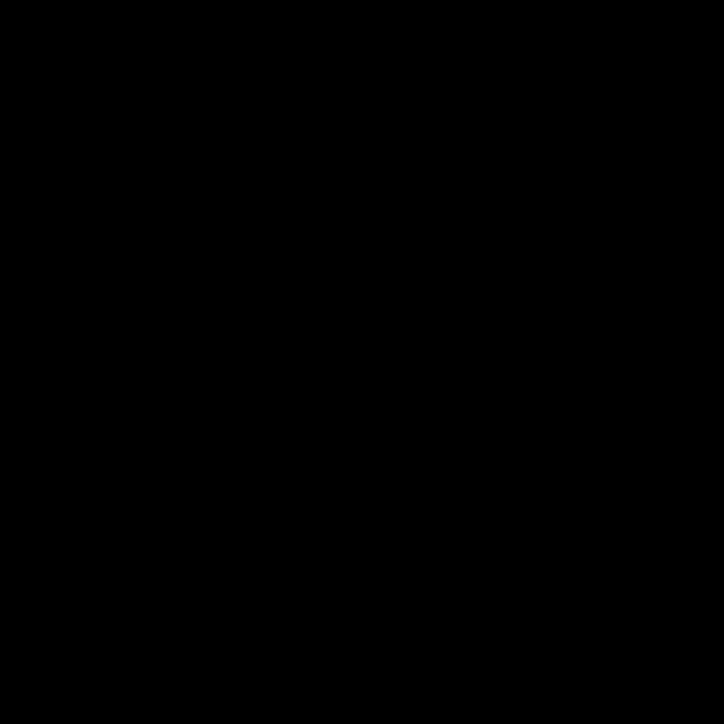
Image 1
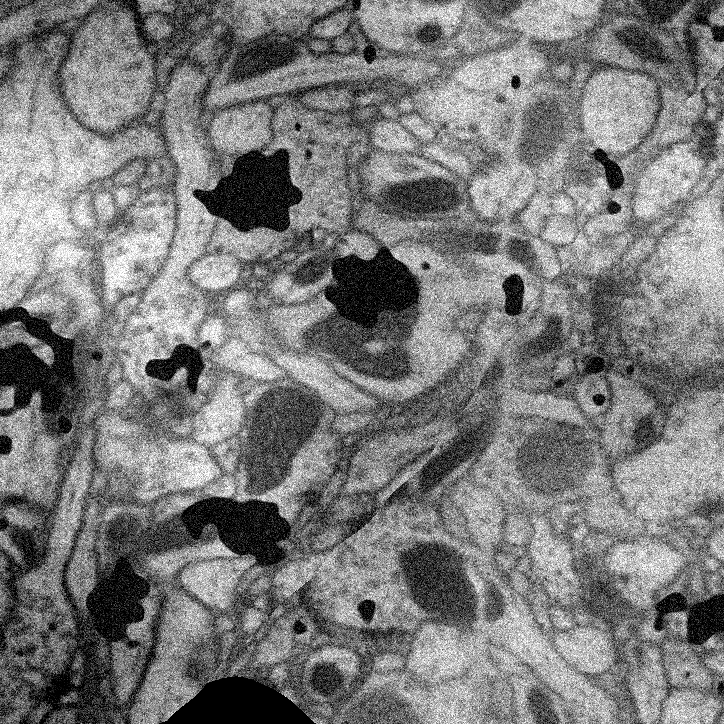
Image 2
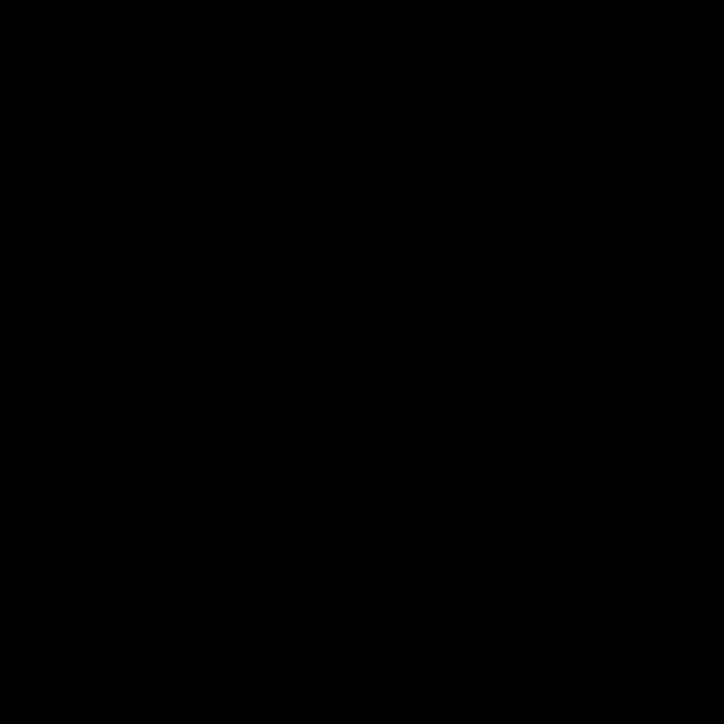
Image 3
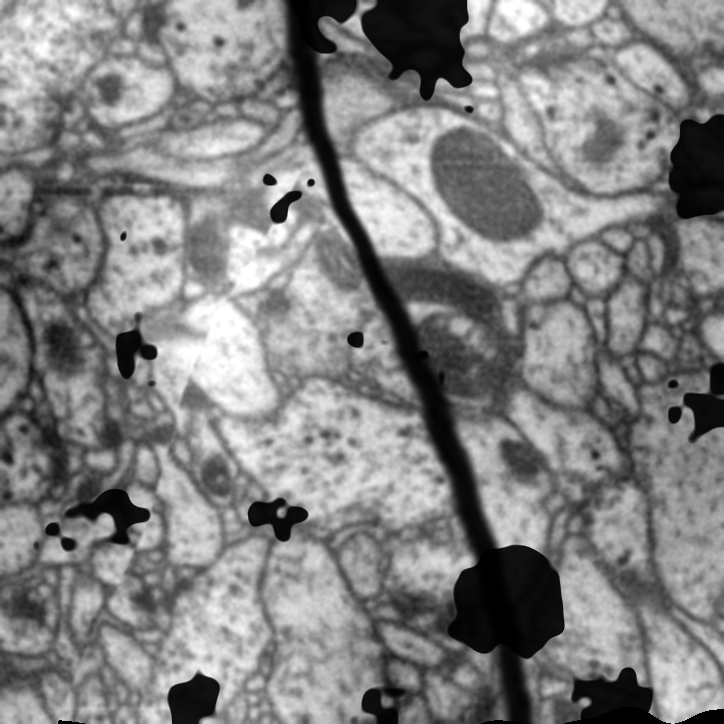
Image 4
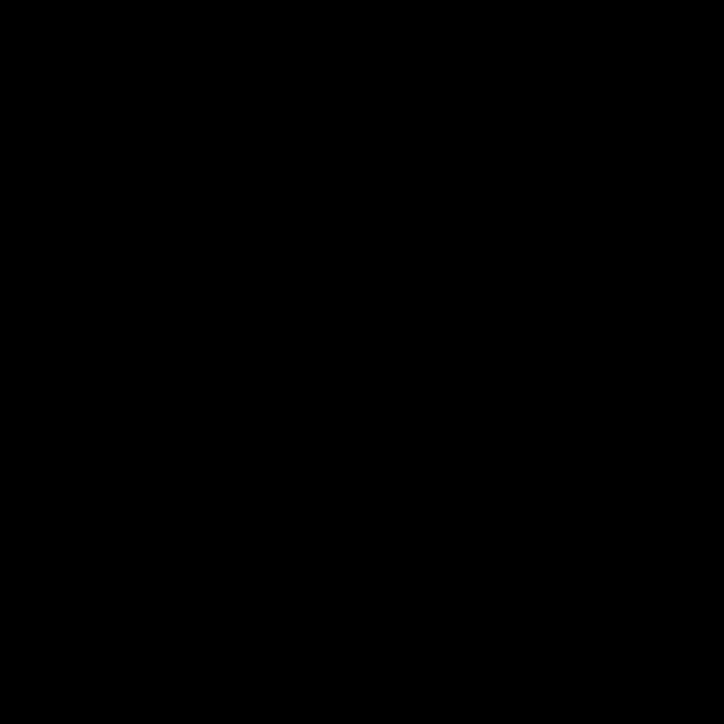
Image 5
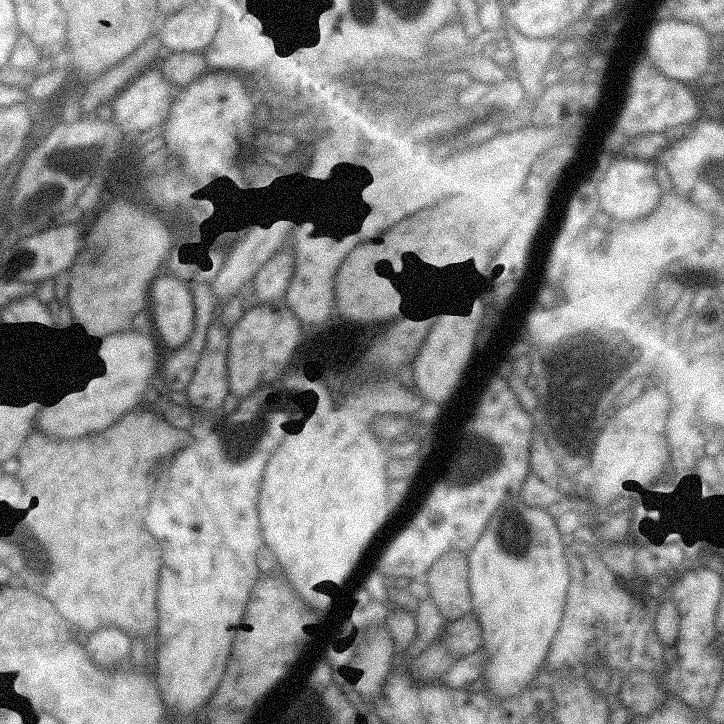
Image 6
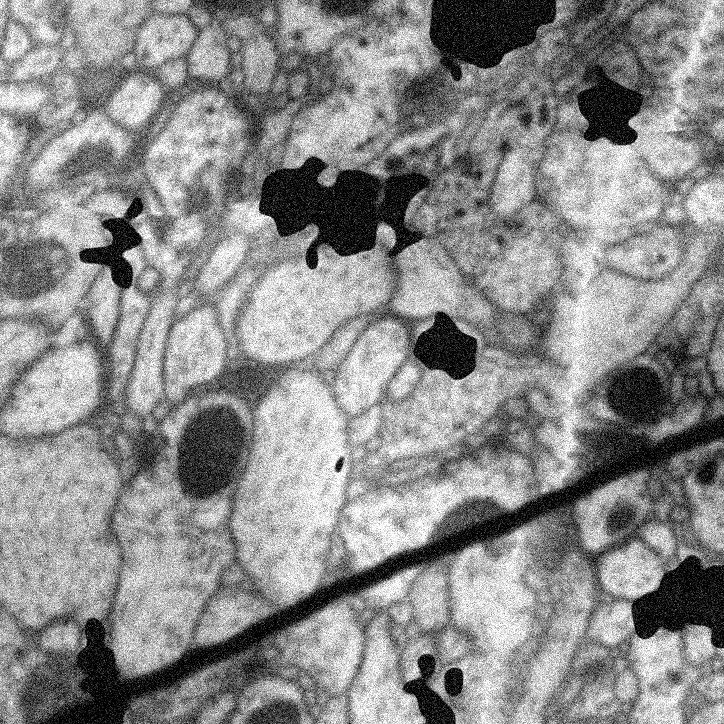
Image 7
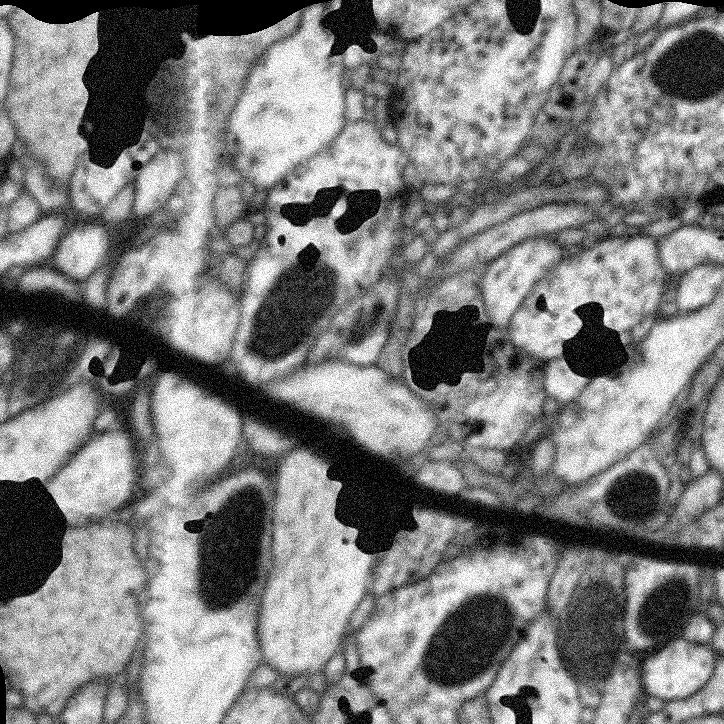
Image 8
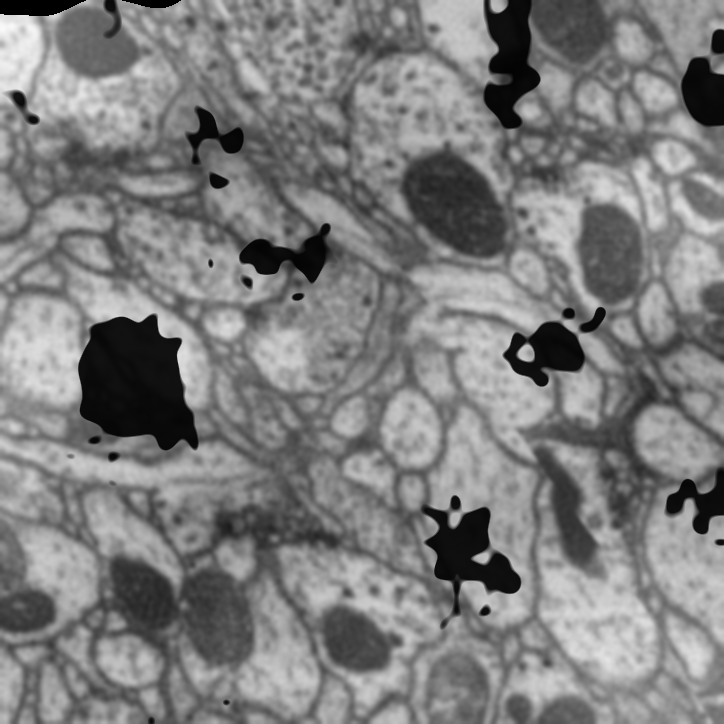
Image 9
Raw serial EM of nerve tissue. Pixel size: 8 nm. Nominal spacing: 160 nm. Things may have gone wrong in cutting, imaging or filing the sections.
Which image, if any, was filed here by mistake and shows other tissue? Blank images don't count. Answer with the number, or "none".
2

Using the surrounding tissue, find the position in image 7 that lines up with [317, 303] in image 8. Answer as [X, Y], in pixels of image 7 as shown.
[364, 150]

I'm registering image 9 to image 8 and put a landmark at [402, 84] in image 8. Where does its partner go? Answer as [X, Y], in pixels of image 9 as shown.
[353, 15]

